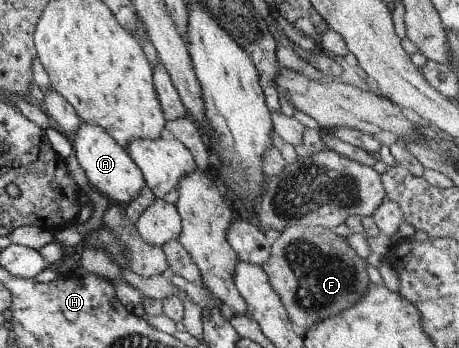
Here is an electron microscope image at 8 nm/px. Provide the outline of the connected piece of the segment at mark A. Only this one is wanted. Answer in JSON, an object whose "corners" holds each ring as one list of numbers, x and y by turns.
{"corners":[[82,121,71,139,74,156,84,171,90,188,106,196,110,203,126,206,145,185,142,173,128,156,127,149,121,147,100,125]]}

